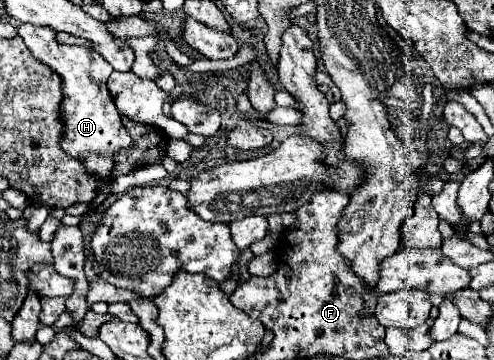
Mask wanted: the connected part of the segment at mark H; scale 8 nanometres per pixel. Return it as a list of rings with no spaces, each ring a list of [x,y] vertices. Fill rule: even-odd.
[[[22,23],[18,27],[18,35],[24,39],[26,47],[32,51],[32,55],[38,61],[52,67],[52,71],[56,71],[62,77],[62,93],[64,93],[62,149],[76,159],[84,159],[88,171],[106,179],[106,175],[110,175],[110,167],[112,167],[110,155],[122,147],[130,147],[130,143],[132,143],[130,135],[126,133],[126,129],[120,121],[116,105],[110,99],[110,91],[106,87],[106,81],[112,73],[110,63],[106,63],[106,59],[102,59],[102,55],[94,53],[92,49],[58,43],[58,39],[56,39],[58,33],[50,31],[50,27],[34,27],[32,23]]]

